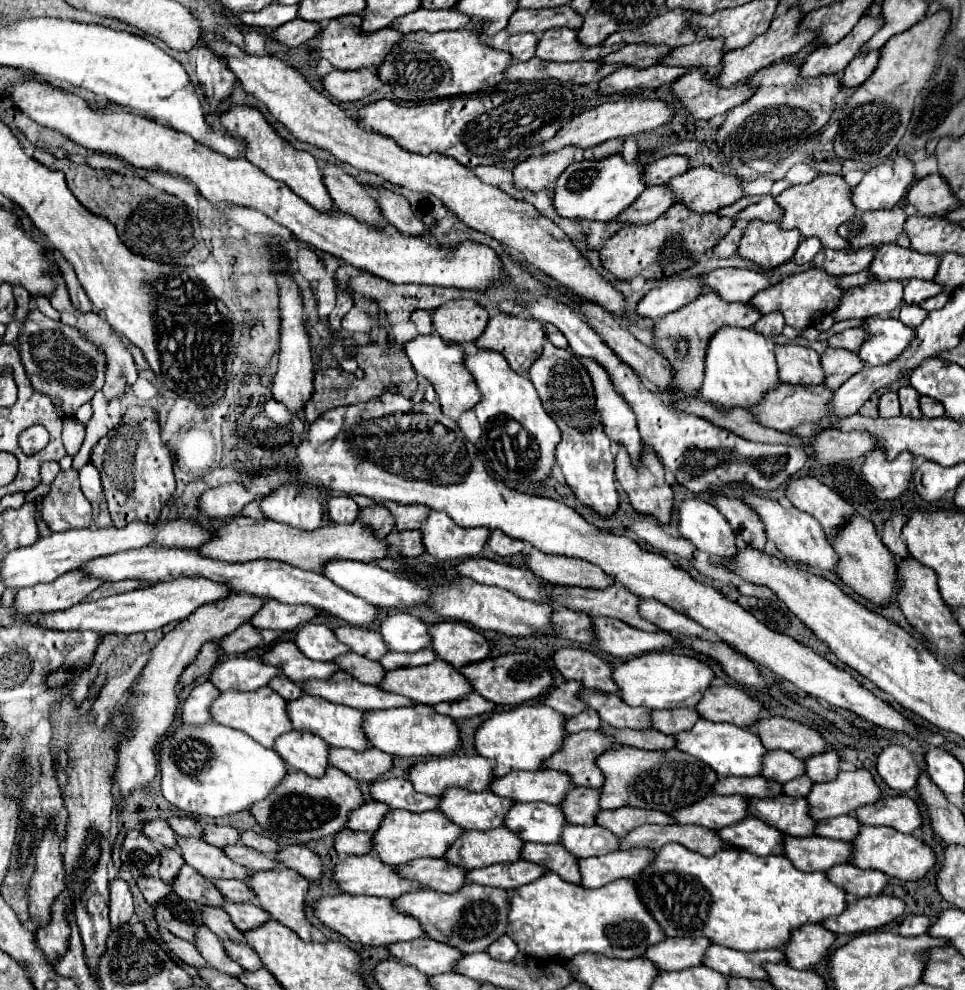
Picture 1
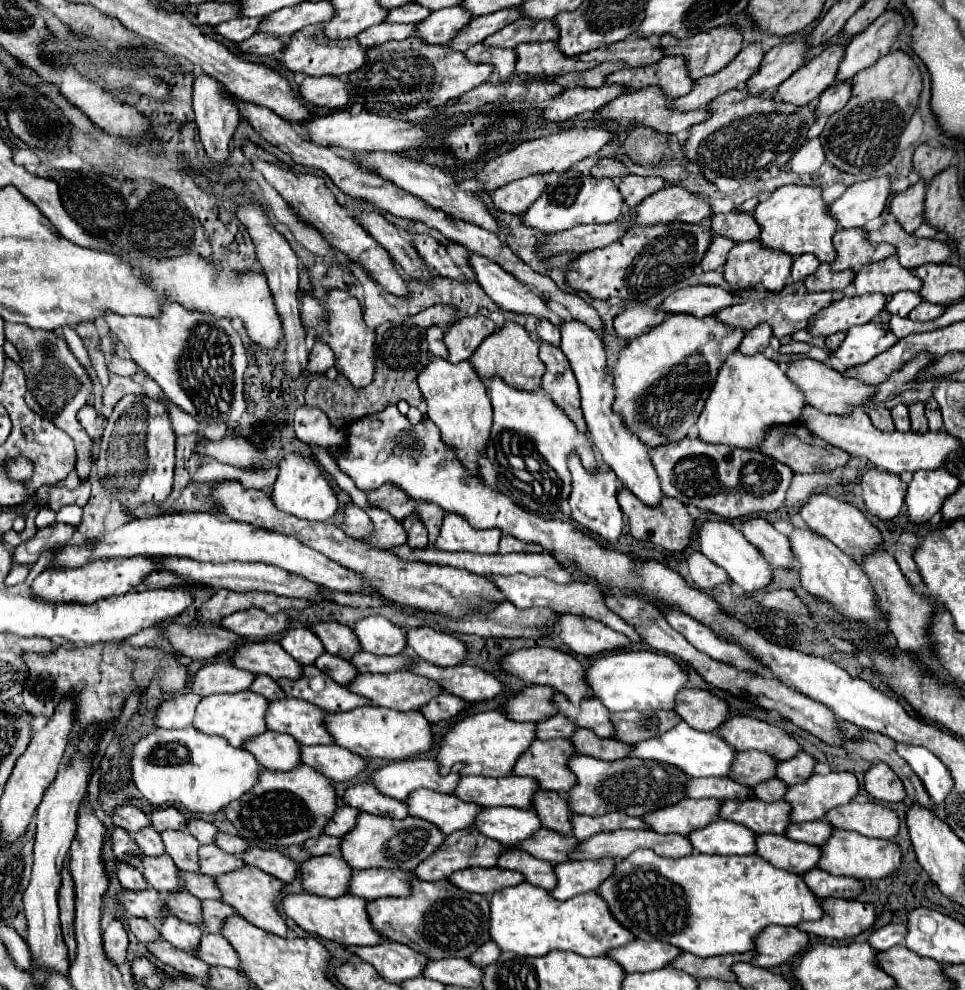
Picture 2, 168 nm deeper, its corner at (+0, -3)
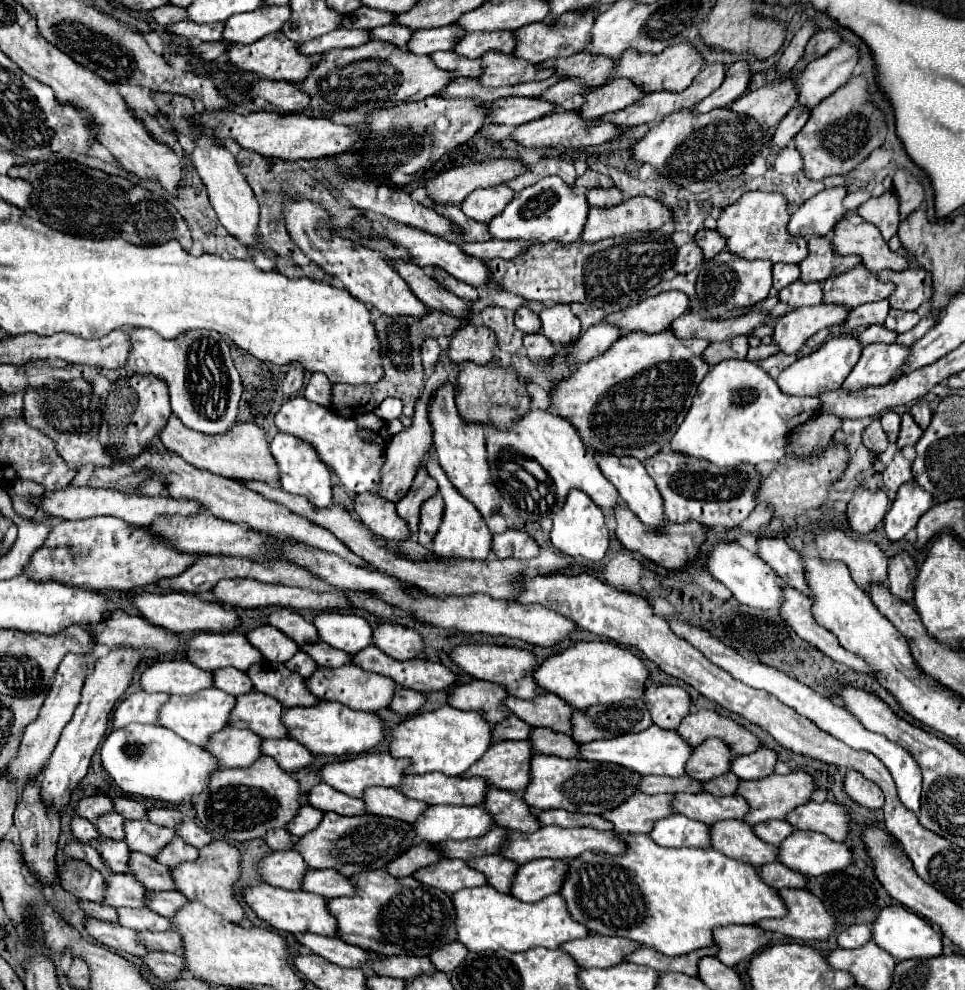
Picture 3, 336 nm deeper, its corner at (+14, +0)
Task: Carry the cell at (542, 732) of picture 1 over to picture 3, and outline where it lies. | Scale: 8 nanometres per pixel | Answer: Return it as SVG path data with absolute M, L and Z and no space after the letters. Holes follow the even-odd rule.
M444 705L434 711L422 711L390 731L388 751L392 757L410 759L412 765L408 773L432 773L440 771L444 775L462 775L472 763L476 763L482 753L492 743L492 725L482 719L478 711L460 711Z

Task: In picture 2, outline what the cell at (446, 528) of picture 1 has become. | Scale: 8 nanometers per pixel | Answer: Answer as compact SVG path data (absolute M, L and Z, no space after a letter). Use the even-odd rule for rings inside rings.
M446 514L438 540L434 548L442 552L476 552L476 554L496 554L498 540L502 532L498 528L492 530L474 530L466 524L464 518L456 514Z

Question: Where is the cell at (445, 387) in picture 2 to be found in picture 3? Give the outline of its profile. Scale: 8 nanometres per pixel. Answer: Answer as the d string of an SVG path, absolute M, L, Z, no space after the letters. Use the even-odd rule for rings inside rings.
M450 383L442 385L430 403L430 423L434 427L434 449L440 467L446 471L450 483L476 505L484 519L500 511L500 493L492 483L490 467L486 461L486 437L484 427L476 423L464 423L456 403L454 403L454 387Z

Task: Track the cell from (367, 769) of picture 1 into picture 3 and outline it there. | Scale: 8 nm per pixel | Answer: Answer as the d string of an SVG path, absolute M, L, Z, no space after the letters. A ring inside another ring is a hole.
M290 737L262 739L260 753L274 757L274 761L278 761L278 767L282 767L282 771L288 771L288 773L298 771L312 761L312 755L308 753L308 749L304 749L298 741L292 741Z

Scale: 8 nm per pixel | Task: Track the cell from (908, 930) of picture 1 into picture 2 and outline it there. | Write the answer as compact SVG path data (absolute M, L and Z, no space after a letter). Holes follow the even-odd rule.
M888 924L888 926L880 928L880 930L876 930L868 938L868 942L870 942L872 948L882 952L882 950L888 950L892 946L902 944L904 942L904 932L906 932L906 924Z

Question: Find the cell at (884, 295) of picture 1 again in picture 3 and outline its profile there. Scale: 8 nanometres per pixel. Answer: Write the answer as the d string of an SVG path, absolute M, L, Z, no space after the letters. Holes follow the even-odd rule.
M820 303L814 307L800 307L776 321L772 341L780 347L782 353L794 355L816 331L840 325L846 319L846 315L848 309L842 305Z

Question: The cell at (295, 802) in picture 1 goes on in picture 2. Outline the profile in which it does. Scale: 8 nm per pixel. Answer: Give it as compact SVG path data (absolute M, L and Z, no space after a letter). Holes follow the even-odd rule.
M300 764L288 772L264 770L260 774L260 782L242 798L228 804L224 812L228 820L238 828L242 838L246 838L252 846L268 848L304 844L310 838L318 838L336 810L338 804L332 780L320 772L312 772L312 768L306 764Z

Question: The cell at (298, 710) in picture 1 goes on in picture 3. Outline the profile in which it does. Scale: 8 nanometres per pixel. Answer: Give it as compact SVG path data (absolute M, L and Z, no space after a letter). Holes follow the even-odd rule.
M250 691L242 697L236 697L234 713L230 713L230 725L250 729L262 739L280 739L286 737L286 727L280 721L282 705L268 695Z

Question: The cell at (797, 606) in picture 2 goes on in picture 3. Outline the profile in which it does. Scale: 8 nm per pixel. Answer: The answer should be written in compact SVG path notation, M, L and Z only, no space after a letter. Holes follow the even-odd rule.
M786 587L784 589L784 603L780 609L780 617L804 639L808 641L812 647L816 647L818 651L822 651L824 655L828 655L830 659L844 663L848 667L852 667L854 671L862 671L868 673L868 667L864 663L864 659L860 659L858 655L846 651L838 639L828 631L822 629L812 615L812 601L802 595L796 589Z

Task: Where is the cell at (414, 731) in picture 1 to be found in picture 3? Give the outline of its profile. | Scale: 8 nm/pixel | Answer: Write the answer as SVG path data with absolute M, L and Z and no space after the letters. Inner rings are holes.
M318 701L312 707L290 707L282 711L282 723L288 729L288 737L296 739L314 755L358 755L370 751L384 737L384 725L376 713L354 711L334 701Z

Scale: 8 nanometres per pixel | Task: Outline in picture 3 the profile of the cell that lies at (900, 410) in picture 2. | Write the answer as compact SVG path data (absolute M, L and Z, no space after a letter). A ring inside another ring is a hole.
M886 411L886 413L880 417L880 421L882 421L882 427L884 427L886 435L888 435L888 441L890 441L890 443L896 443L898 431L900 431L900 415L894 413L894 411Z

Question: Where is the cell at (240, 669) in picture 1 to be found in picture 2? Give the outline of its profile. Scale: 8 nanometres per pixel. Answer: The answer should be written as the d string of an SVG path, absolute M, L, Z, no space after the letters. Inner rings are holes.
M214 662L214 664L200 668L192 676L190 688L192 688L192 692L196 692L200 696L222 694L222 692L242 692L242 690L250 688L254 678L256 678L254 674L240 670L234 664Z

